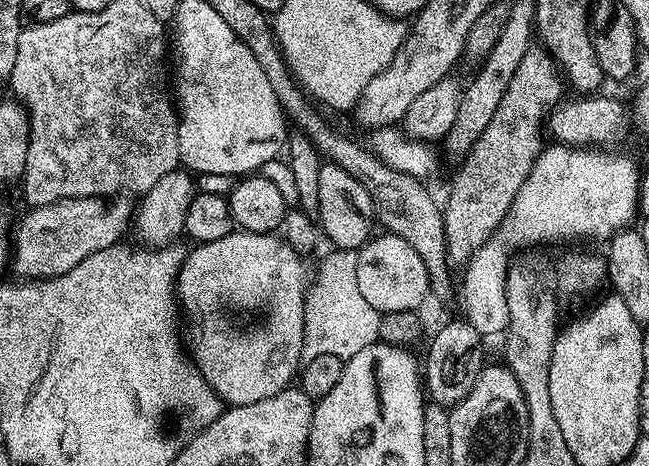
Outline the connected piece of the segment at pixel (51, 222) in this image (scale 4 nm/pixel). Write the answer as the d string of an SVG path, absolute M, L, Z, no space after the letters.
M99 196L90 198L70 198L60 200L56 204L47 204L41 208L28 210L20 225L14 228L14 255L10 260L11 271L16 271L20 278L29 280L49 280L55 276L66 274L78 266L90 254L98 254L98 250L117 247L124 230L133 223L134 204L128 198L116 198L109 202Z

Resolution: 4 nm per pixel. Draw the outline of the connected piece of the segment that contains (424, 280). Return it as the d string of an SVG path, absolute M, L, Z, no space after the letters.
M391 234L373 235L358 251L358 290L378 313L415 312L430 296L428 271L410 242Z

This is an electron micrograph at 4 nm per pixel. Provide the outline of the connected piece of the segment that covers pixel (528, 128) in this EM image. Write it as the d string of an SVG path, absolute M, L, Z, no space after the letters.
M543 47L529 48L528 53L522 58L522 62L518 64L514 78L510 80L506 94L502 94L502 102L498 102L498 110L494 110L494 118L490 118L490 126L486 126L486 130L482 130L478 142L472 144L472 151L461 163L465 164L461 166L460 173L453 178L452 189L448 192L448 201L443 201L444 241L449 265L467 265L470 257L492 238L500 223L504 221L508 207L514 202L522 182L526 182L532 164L540 156L542 151L540 131L542 133L545 131L546 117L561 102L564 88L566 89L566 84L555 60L544 51Z

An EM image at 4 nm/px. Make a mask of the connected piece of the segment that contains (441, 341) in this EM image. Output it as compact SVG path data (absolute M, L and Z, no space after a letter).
M467 318L459 319L442 325L433 334L432 341L428 344L428 357L422 360L422 384L426 389L427 399L449 410L461 404L466 394L470 394L478 374L486 366L485 341L478 334L478 330L470 326Z

